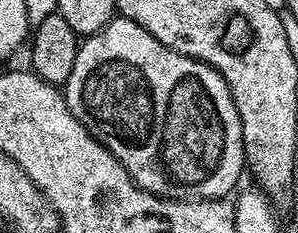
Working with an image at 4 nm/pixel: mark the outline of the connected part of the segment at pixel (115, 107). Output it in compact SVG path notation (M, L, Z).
M115 16L98 34L88 35L78 45L75 68L71 68L71 76L65 81L63 93L67 108L71 108L75 120L79 120L79 124L83 124L91 132L93 138L98 138L101 145L106 146L117 157L119 164L128 172L130 177L133 178L133 183L139 188L143 188L152 194L184 196L189 200L224 199L229 196L229 193L232 195L238 189L237 181L241 178L241 170L243 174L246 169L245 145L241 139L239 112L235 108L229 86L223 80L223 76L215 68L208 66L207 63L200 62L197 58L183 56L179 52L167 48L167 44L159 44L159 40L155 40L155 36L151 36L149 32L139 28L139 24Z

